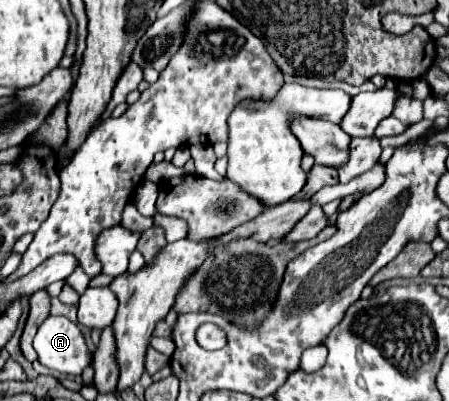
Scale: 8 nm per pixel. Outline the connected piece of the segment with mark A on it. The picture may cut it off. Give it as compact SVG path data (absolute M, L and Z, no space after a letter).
M49 316L39 326L33 348L43 366L69 376L81 374L91 362L91 352L79 326L65 316Z

